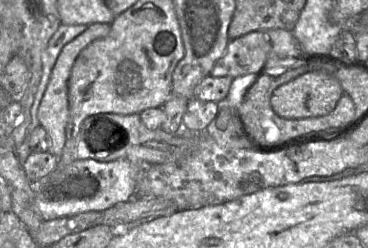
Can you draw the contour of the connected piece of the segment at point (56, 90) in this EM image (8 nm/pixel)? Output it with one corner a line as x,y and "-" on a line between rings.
96,23
88,25
87,29
67,43
61,50
55,65
52,69
50,80
45,90
44,96
38,107
37,116
39,125
47,132
49,137
49,152
59,157
62,154
66,141
66,125
69,120
69,100
68,100
68,80
73,64
80,52
96,40
104,38
110,32
110,24

